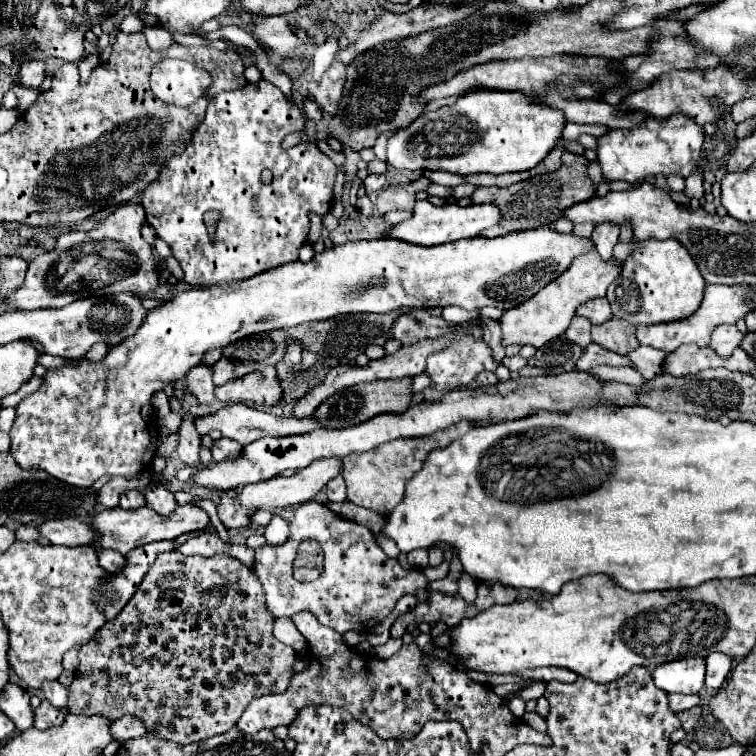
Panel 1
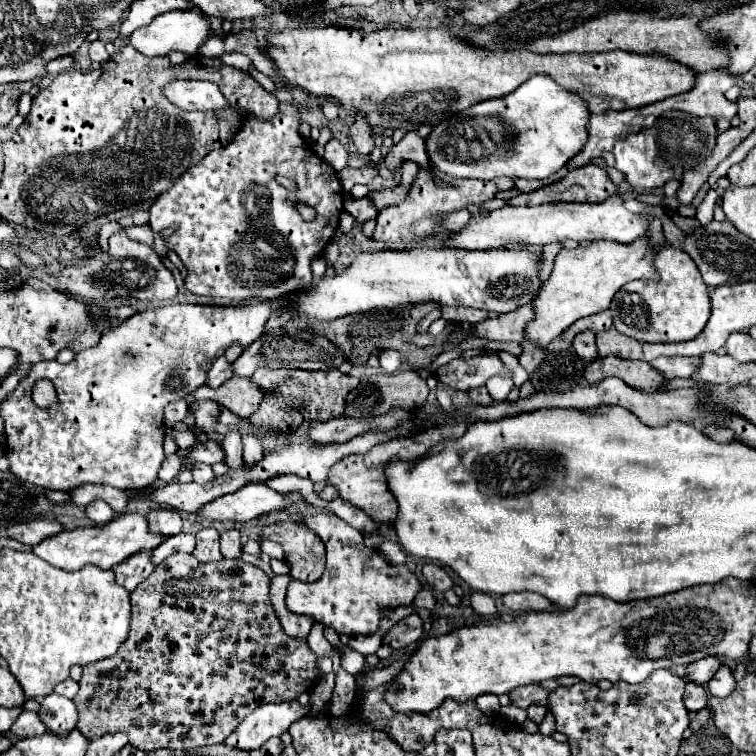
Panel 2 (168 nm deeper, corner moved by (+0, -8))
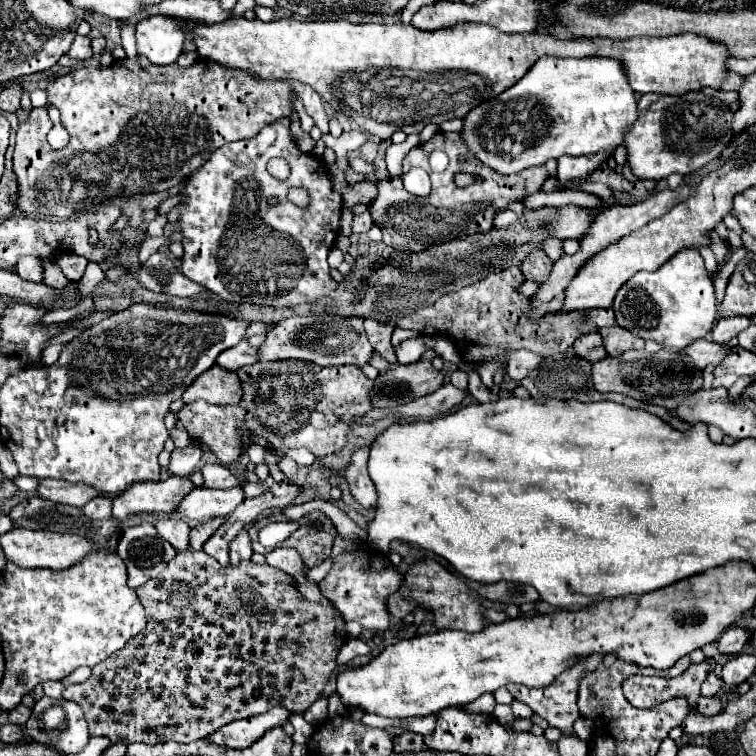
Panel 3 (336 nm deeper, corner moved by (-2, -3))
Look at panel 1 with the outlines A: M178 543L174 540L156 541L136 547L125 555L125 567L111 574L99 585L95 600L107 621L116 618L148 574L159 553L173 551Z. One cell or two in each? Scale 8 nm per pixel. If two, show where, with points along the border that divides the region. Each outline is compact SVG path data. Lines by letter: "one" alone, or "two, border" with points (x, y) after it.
A: one

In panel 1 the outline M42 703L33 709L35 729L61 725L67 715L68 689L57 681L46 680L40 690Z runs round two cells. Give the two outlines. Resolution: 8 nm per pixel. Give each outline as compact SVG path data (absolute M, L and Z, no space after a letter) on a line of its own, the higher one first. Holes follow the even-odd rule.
M46 680L40 690L41 696L49 701L52 707L59 710L67 710L68 689L57 681Z
M42 697L42 703L33 709L35 729L43 730L49 727L61 725L67 715L67 710L59 710L50 705L46 698Z

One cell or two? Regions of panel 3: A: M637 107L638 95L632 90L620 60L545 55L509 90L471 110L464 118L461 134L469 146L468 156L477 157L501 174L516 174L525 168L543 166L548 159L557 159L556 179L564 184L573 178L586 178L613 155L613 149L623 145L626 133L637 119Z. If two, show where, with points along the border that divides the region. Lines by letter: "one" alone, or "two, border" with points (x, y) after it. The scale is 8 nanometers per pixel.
A: two, border (612, 149), (609, 148), (580, 156), (565, 155), (556, 158)

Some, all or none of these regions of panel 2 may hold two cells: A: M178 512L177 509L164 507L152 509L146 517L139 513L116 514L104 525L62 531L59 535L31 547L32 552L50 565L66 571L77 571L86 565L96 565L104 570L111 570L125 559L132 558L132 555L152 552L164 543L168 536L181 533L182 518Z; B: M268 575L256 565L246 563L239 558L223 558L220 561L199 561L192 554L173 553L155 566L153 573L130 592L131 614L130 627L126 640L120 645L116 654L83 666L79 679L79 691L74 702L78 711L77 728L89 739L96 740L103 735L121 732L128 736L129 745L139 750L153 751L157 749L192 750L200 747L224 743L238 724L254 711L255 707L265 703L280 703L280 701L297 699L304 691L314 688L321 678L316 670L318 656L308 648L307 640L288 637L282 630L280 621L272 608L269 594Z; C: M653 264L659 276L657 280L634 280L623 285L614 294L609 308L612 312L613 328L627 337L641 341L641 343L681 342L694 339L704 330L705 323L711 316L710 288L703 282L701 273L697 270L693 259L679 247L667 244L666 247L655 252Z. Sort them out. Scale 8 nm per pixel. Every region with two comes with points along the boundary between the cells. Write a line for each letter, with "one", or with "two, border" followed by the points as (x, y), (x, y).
A: two, border (145, 517), (147, 525), (153, 531), (167, 536)
B: one
C: one

